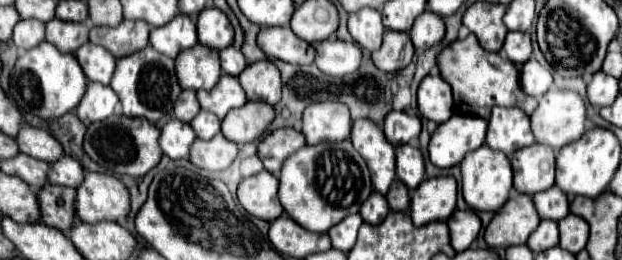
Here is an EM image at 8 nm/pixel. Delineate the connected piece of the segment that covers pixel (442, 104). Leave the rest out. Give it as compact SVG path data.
M425 76L417 90L419 112L427 120L435 120L437 124L451 118L453 96L449 84L441 76Z

